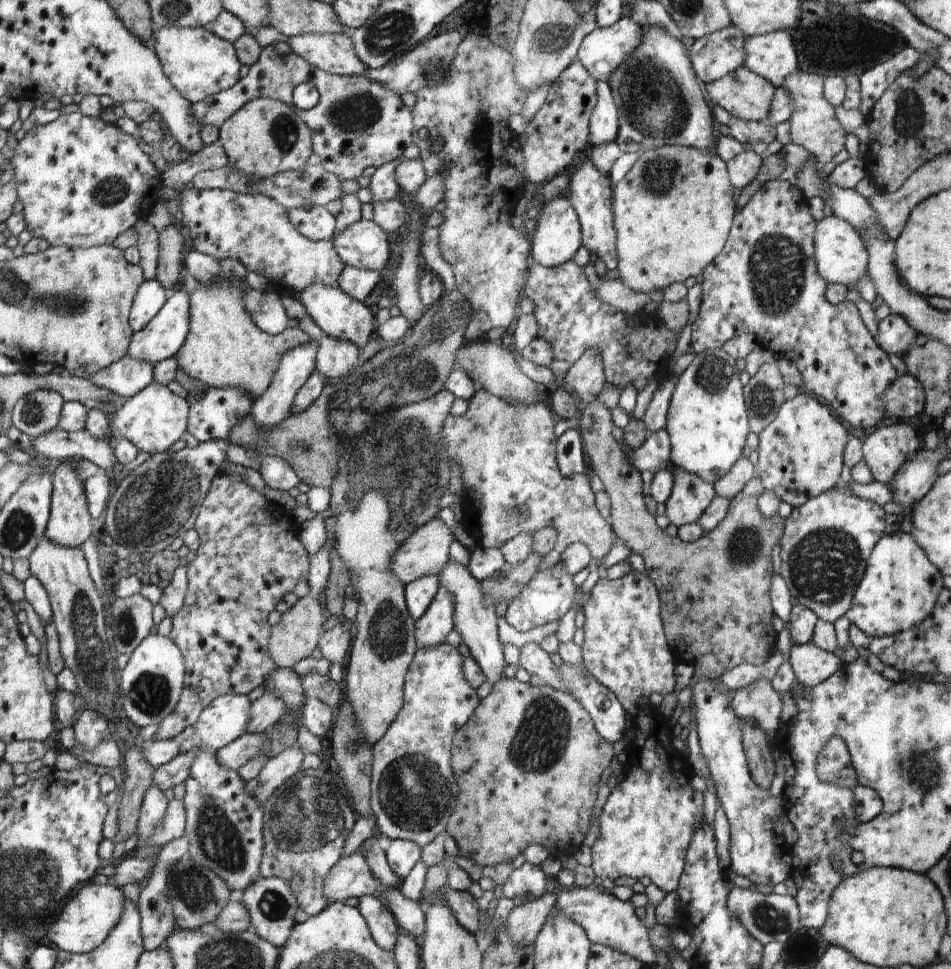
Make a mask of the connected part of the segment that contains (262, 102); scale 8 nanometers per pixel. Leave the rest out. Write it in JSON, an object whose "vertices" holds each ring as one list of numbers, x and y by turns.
{"vertices":[[261,97,249,101,219,128,219,142,228,156,228,166,259,178,270,178,280,172,303,168,312,154,310,130,300,112,280,100]]}

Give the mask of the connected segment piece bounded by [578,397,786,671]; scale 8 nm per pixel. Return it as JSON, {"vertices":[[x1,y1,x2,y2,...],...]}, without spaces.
{"vertices":[[598,397,594,402,590,402,590,406,581,408,579,412,579,425,578,430,582,436,582,442,584,442,584,451,590,457,590,471,595,476,598,476,604,485,604,491,608,492,610,496,611,512,608,521,611,524,611,528,615,535,622,538,622,542,632,550,631,555,642,556,646,564,645,572,650,576,654,586,660,594,660,616,662,616,662,622,664,622,664,631,666,632,666,641,673,657,673,661,676,664,686,664,695,666,698,658,704,656,704,654,712,654,724,671,732,670,740,664,760,665,764,664,769,657,773,654,773,642,776,634,773,632,773,620,774,610,771,605,770,590,771,590,771,579,774,574,773,563,772,563,772,549,780,544,782,534,784,534,785,519,781,516,772,516,772,518,764,518,762,514,757,510,758,498,762,492,762,482,760,478,755,476,744,486,743,490,740,490,734,498,729,502,728,512,725,518,712,530,711,532,705,533,701,538,698,538,695,542,683,542,678,536,668,536,665,530,662,530,656,523,655,516,652,516,646,508,644,503,644,492,642,483,642,474,630,464,630,458,627,455,629,452,623,446,623,443,617,442,612,436,612,429,614,428,614,422,612,421,611,410,602,401,601,397]]}

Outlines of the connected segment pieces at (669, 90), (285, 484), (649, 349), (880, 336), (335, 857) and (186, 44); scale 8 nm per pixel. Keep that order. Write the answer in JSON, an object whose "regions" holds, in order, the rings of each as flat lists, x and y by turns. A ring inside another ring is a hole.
{"regions":[[[644,26,642,32,644,32,642,44,618,64,618,68,612,72,607,81,616,104,619,123,618,137,615,142,623,154,636,152,641,155,644,151,665,145,696,148,705,152,708,148,715,146,713,137,715,118,713,108,706,99,704,85,694,73,689,50,678,38,670,36,664,28]],[[263,455,260,462,260,476,268,488,289,491,298,487,300,481,290,464,279,457]],[[572,259,561,266,546,267,534,264,529,270,523,295,534,302,533,314,537,322,537,337,544,338,552,346,554,359,566,360,568,364,572,364,578,362,578,358,582,358,582,354,590,348,596,348,600,352,605,383,616,386,620,393,626,386,632,386,637,392,643,390,648,381,655,378,659,362,670,357,676,350,679,335,670,332,655,313,643,309,634,314,623,314,610,304,602,302,600,298,596,298,596,292,588,282,584,267,581,268]],[[892,312,878,324,875,341,885,353,903,357,906,350,910,352,910,346,914,346,912,342,916,342,916,336,918,332,914,326]],[[324,766,316,770,300,770,280,786,264,806,264,854,260,876,286,880,298,898,298,906,310,917,318,915,330,904,323,896,323,883,328,872,343,858,345,839,348,832,355,829,356,817,354,800,339,774,330,774],[302,868,312,870,313,887,304,888,300,884]],[[162,26,154,32,154,37,154,50,161,58,165,75,192,105,226,91,239,82,240,62,234,46,214,35,209,27]]]}

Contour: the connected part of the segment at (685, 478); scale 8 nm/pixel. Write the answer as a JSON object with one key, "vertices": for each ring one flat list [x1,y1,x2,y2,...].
{"vertices":[[674,470,674,486,665,502,666,516,677,527,697,523,715,496,714,483,710,484,686,470]]}

